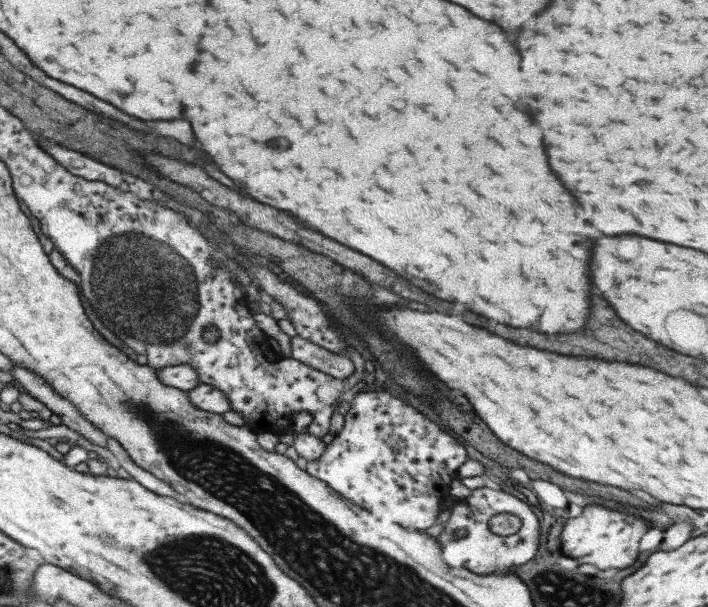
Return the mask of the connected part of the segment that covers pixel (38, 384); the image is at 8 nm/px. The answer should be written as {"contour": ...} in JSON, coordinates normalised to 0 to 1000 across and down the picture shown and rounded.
{"contour":[[[16,596],[16,603],[18,603],[18,613],[13,613],[13,616],[21,623],[21,633],[30,633],[41,652],[52,656],[75,682],[81,682],[86,689],[89,702],[95,702],[97,708],[106,708],[112,718],[123,722],[129,731],[148,738],[148,728],[154,718],[145,715],[137,702],[131,702],[126,692],[120,692],[97,659],[92,659],[81,646],[75,646],[72,633],[64,629],[64,623],[58,623],[55,616],[49,616],[32,603],[24,603],[18,596]]]}

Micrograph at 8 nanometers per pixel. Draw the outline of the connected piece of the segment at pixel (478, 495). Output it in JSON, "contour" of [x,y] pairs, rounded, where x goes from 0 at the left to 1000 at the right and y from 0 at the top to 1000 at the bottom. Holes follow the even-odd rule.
{"contour":[[[671,804],[671,807],[665,807],[662,817],[654,820],[654,827],[648,827],[645,834],[637,837],[637,850],[634,850],[629,870],[623,873],[623,880],[617,883],[617,893],[631,909],[634,906],[657,909],[654,932],[662,932],[665,946],[691,946],[691,942],[716,942],[725,932],[750,926],[750,919],[756,919],[756,913],[758,913],[758,883],[761,883],[758,853],[750,847],[750,837],[742,827],[736,827],[727,817],[719,817],[708,807],[702,811],[702,807],[691,807],[691,804]],[[708,843],[727,847],[736,857],[736,870],[727,880],[699,883],[696,876],[691,876],[691,853],[696,853],[699,847],[708,847]],[[645,873],[657,873],[657,883],[643,886],[640,880]]]}

